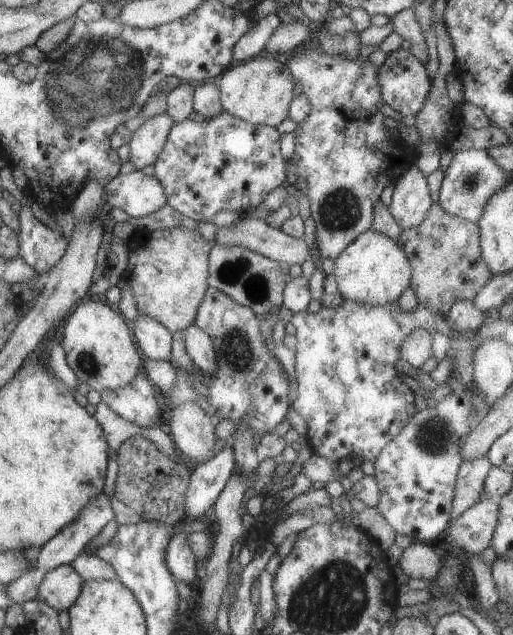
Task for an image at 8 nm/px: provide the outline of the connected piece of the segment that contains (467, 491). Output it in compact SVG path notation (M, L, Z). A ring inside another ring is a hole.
M487 455L465 459L458 471L455 486L455 499L452 509L453 520L457 519L465 510L480 502L480 494L484 490L484 483L493 464Z

